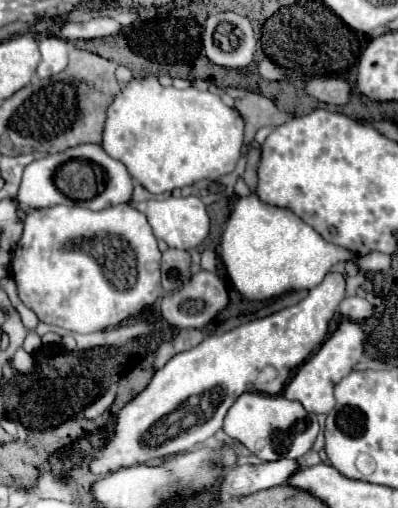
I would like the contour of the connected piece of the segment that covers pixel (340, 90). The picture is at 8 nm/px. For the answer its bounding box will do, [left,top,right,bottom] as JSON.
[303,75,351,105]

